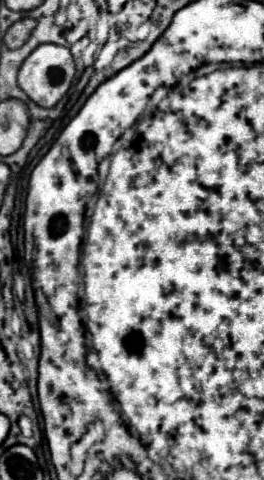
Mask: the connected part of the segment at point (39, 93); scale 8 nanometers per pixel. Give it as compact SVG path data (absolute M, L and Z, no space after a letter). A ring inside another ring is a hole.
M40 44L22 64L18 72L18 84L20 88L38 104L44 108L52 108L58 104L58 100L68 92L72 78L76 74L74 58L68 48L58 44Z

